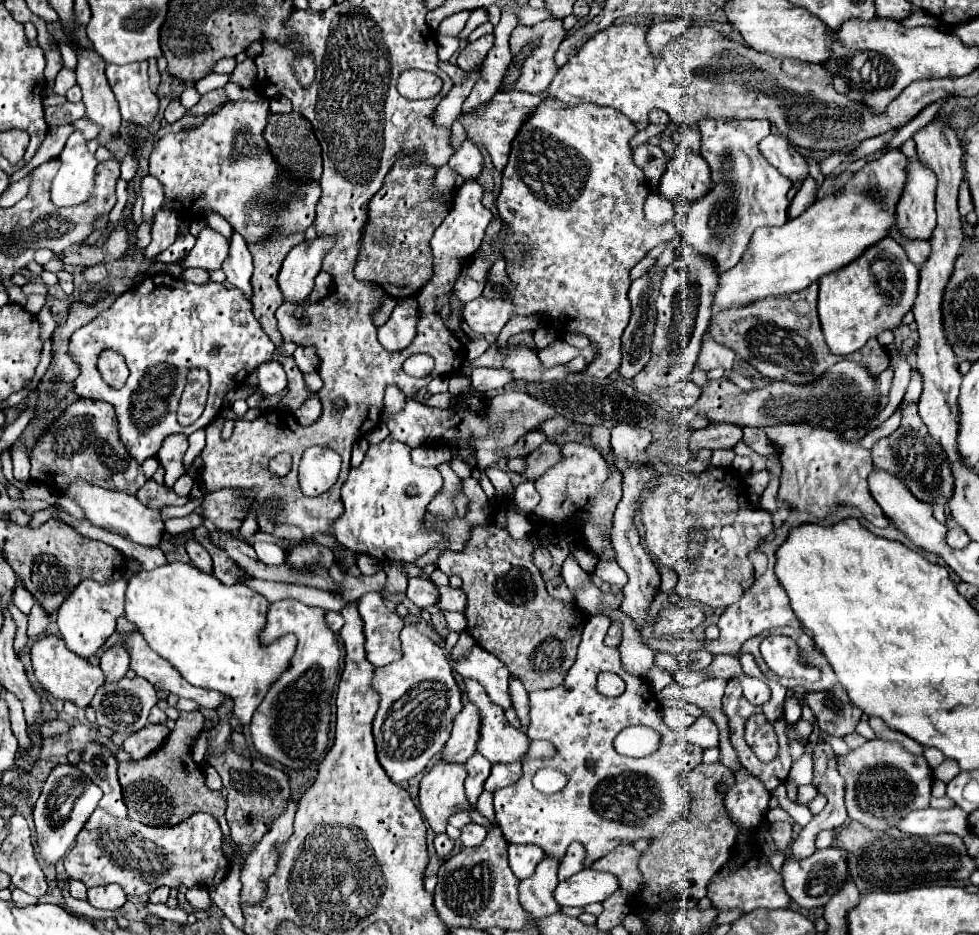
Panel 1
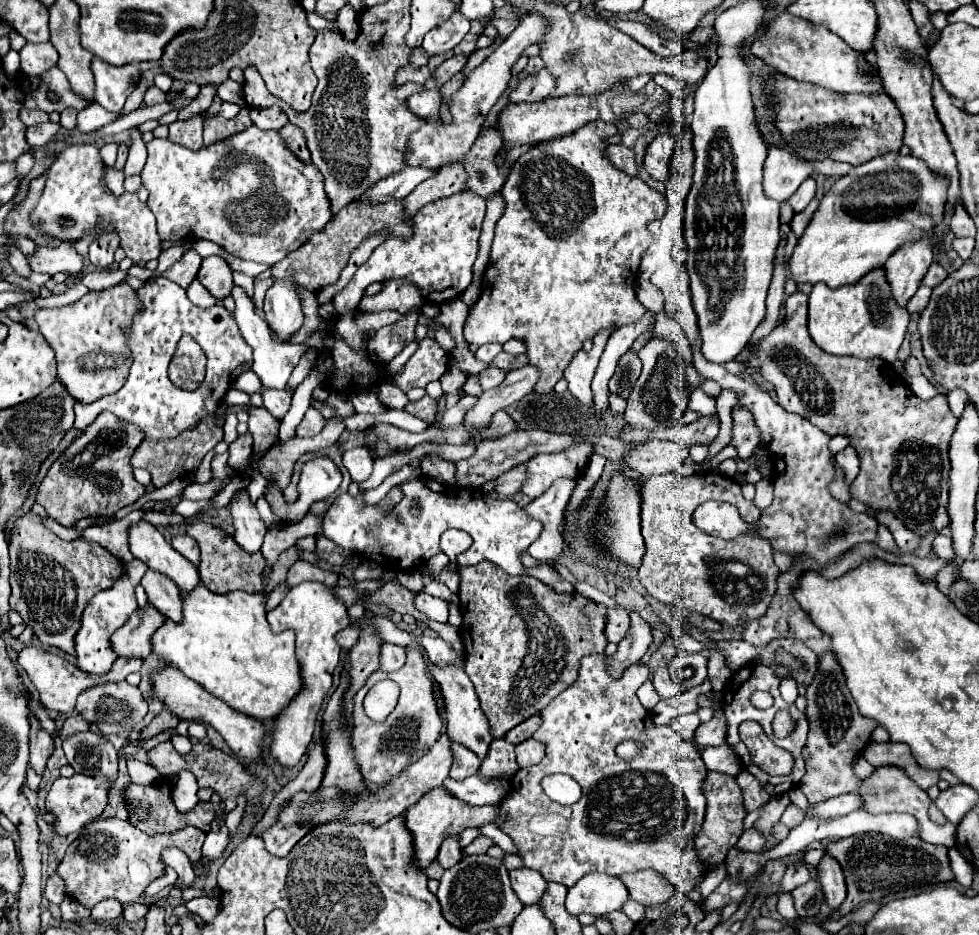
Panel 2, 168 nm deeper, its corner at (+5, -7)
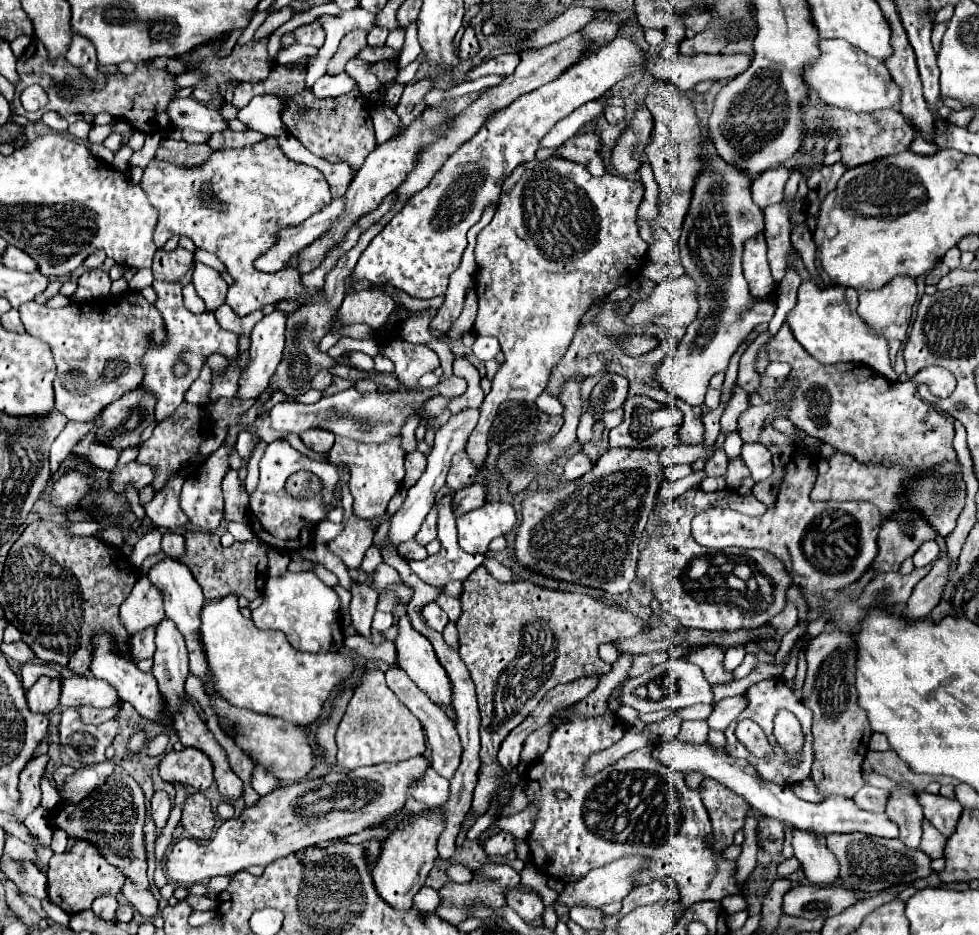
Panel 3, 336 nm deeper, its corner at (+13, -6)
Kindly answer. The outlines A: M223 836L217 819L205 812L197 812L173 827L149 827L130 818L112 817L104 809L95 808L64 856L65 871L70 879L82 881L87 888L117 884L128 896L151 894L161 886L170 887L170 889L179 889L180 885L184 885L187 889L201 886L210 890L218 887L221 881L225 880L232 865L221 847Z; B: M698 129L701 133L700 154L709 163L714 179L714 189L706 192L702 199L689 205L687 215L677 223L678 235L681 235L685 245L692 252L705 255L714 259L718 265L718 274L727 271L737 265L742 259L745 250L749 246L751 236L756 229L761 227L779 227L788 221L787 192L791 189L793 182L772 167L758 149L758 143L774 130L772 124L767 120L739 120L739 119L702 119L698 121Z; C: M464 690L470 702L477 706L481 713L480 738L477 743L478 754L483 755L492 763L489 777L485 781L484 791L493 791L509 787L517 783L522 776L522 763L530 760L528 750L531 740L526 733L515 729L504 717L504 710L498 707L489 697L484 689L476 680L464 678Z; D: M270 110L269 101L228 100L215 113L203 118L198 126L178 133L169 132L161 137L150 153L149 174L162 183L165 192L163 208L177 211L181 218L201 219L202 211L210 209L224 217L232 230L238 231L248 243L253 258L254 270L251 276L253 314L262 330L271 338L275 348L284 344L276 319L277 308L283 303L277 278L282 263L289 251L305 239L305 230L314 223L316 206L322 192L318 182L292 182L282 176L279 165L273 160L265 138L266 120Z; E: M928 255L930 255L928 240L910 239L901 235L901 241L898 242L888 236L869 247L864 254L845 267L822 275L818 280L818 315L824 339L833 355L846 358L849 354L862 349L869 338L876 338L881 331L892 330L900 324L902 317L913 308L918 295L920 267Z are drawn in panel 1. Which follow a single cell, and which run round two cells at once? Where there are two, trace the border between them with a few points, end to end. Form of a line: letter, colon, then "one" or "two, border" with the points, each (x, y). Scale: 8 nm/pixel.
A: one
B: one
C: two, border (521, 763), (515, 761), (492, 764)
D: two, border (304, 232), (302, 230), (292, 233), (276, 231), (262, 240), (248, 244)
E: two, border (897, 242), (903, 247), (904, 253), (919, 268)

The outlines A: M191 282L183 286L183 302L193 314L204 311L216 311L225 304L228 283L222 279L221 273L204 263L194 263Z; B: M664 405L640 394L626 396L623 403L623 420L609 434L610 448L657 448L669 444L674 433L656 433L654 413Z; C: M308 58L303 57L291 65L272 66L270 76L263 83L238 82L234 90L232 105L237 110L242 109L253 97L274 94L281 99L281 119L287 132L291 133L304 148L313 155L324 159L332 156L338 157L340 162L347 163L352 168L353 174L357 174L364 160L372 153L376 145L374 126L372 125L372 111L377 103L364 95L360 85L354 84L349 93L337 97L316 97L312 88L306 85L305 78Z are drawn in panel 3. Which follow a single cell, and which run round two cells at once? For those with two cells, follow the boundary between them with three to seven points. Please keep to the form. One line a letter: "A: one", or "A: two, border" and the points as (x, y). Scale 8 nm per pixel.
A: two, border (191, 281), (197, 295), (207, 309)
B: one
C: one

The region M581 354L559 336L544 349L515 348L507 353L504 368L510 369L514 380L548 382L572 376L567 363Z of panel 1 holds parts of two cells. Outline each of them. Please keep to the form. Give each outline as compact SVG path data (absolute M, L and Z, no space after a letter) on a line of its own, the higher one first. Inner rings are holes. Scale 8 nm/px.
M561 336L544 349L536 350L536 352L537 358L542 361L542 366L545 366L546 369L560 364L567 364L581 354L580 348L575 348L565 342Z
M515 348L507 353L504 368L510 369L514 380L524 382L548 382L566 379L572 376L567 364L546 369L537 358L536 350Z

